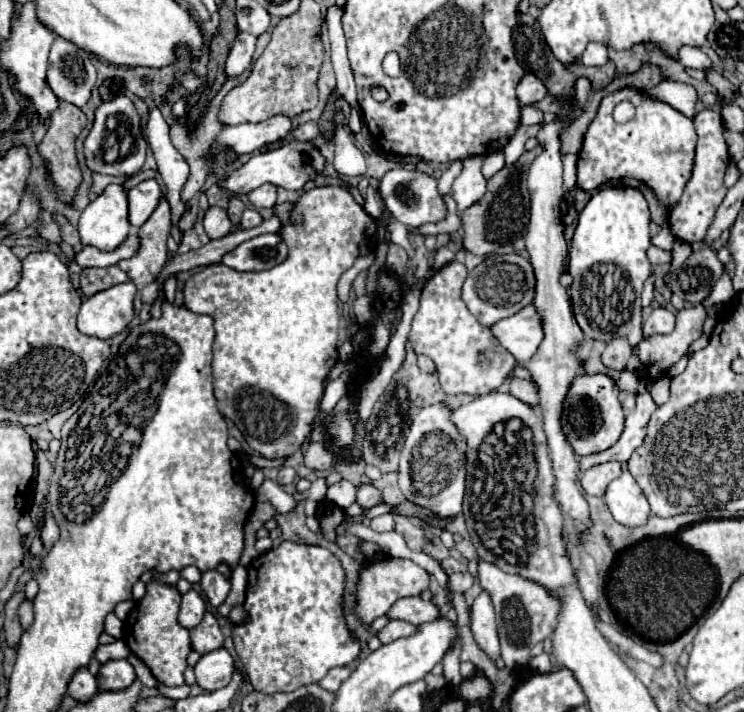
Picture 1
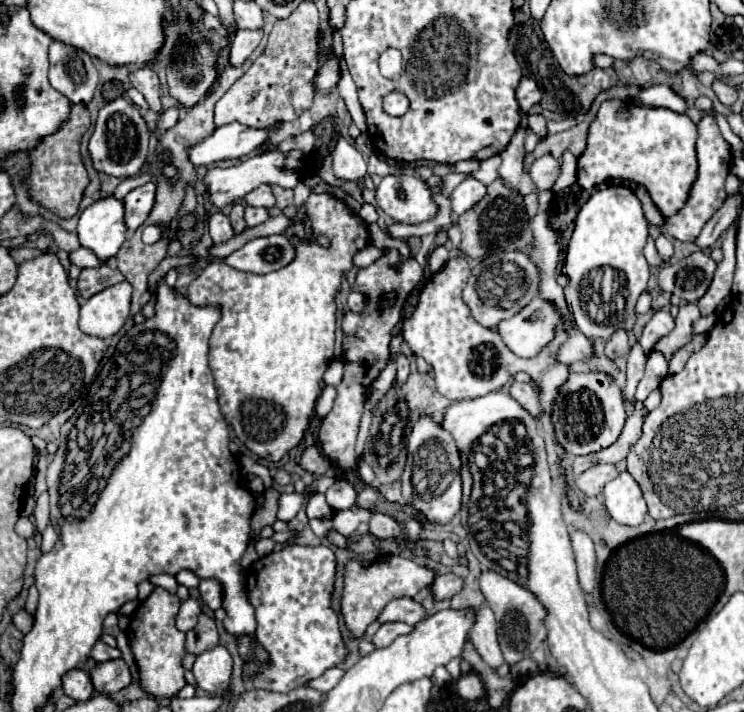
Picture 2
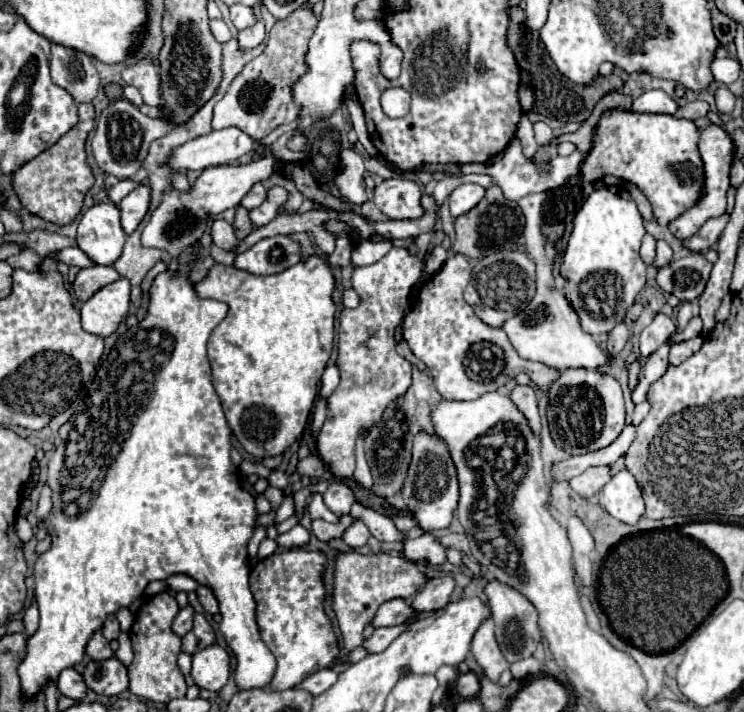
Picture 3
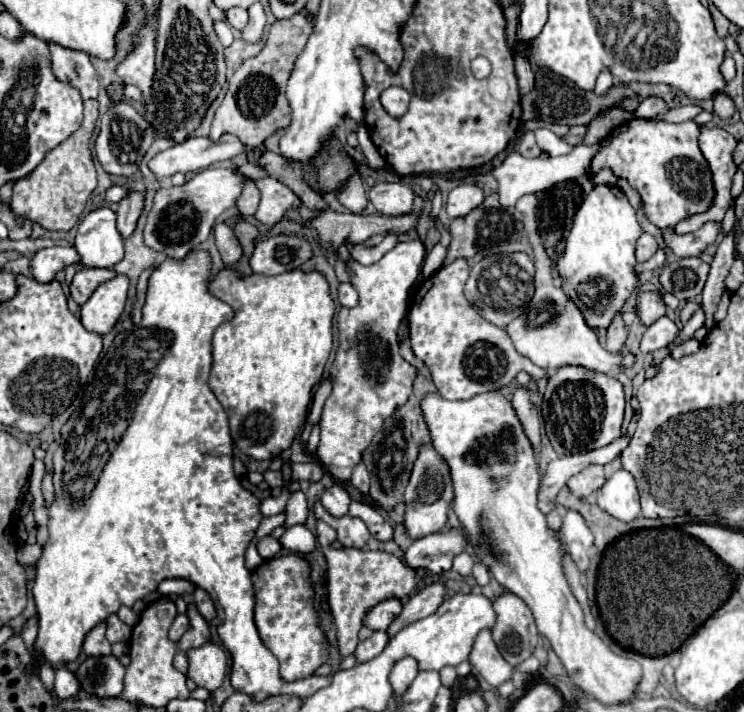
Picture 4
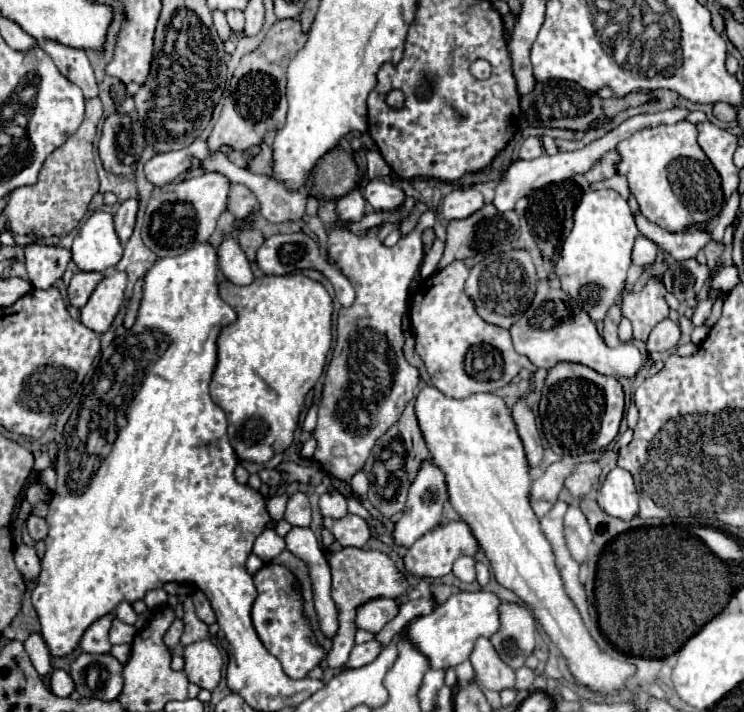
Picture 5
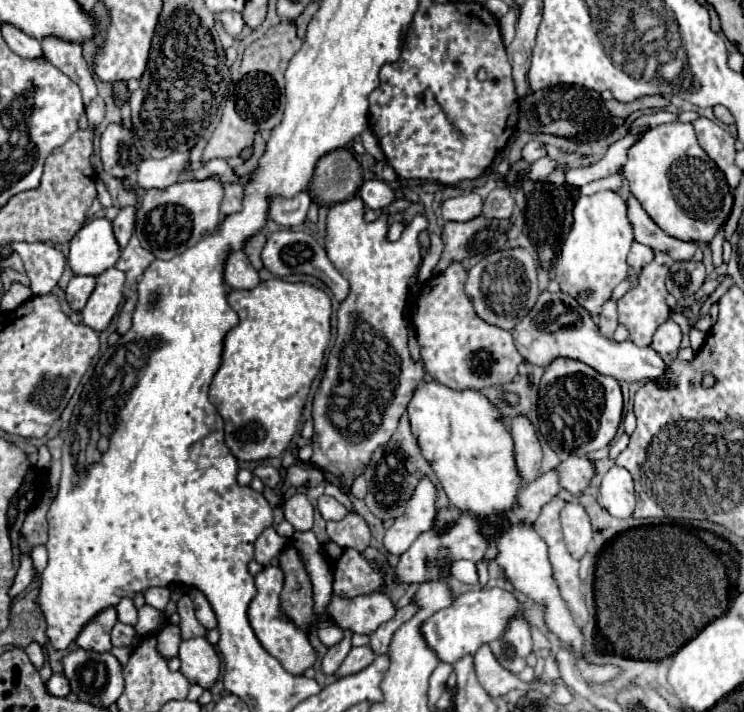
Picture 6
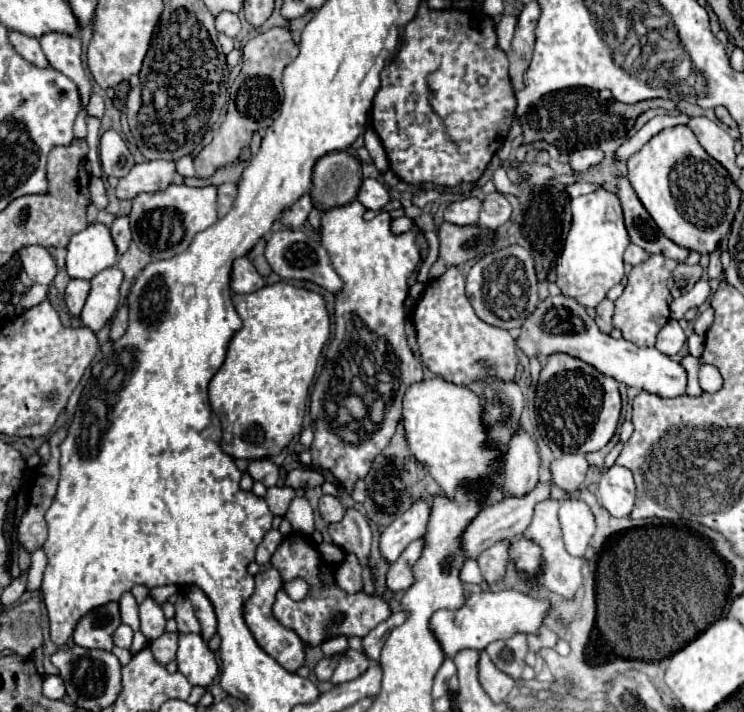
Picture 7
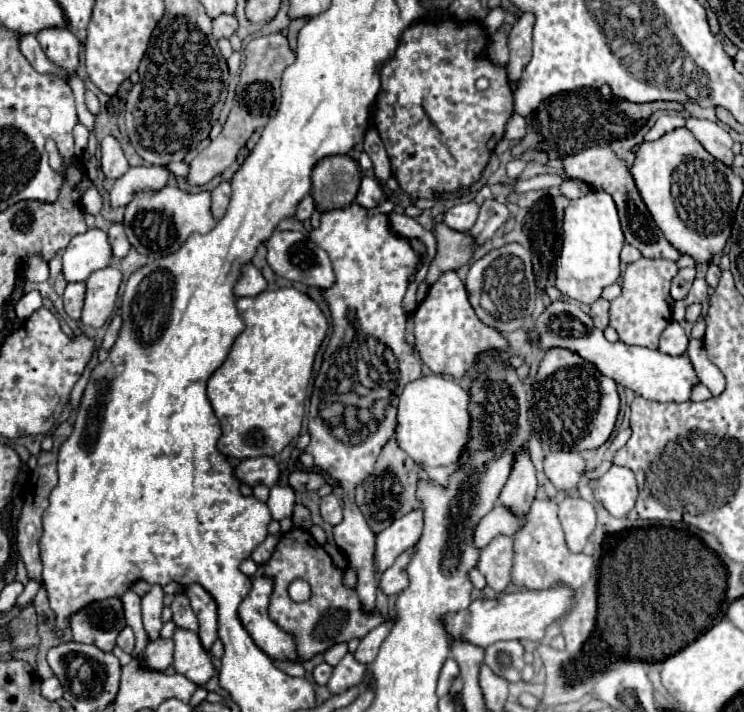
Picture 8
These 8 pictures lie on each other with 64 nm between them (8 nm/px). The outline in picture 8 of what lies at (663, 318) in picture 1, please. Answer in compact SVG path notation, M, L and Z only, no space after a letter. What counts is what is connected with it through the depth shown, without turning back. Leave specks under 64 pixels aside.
M672 320L668 324L668 328L662 332L658 350L664 352L664 354L670 354L670 356L686 354L686 350L688 350L688 336L686 336L686 332L682 330L682 326L676 320Z

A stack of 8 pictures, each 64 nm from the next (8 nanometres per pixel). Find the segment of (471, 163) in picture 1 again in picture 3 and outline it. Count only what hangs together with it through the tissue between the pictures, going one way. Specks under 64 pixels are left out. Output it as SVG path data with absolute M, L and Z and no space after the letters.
M460 184L450 194L450 214L462 216L470 212L484 198L484 188L478 184Z

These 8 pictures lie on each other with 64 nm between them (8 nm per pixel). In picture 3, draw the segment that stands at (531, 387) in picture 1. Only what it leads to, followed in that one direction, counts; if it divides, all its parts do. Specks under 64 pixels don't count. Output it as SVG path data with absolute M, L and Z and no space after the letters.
M514 386L514 390L510 392L510 398L516 404L516 408L526 416L530 430L538 438L540 436L540 414L538 414L536 392L530 386Z

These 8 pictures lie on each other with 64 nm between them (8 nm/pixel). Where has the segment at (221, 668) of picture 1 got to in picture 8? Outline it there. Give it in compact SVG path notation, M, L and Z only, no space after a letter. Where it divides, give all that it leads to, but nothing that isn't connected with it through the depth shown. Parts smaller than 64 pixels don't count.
M176 626L172 640L174 640L172 666L176 668L176 672L184 674L198 686L204 686L214 676L214 666L210 662L210 654L202 648L198 634Z

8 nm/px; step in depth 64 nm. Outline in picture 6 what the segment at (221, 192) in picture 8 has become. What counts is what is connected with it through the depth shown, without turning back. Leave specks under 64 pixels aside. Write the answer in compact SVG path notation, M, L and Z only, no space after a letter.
M224 184L224 198L222 198L222 204L220 204L220 214L222 216L228 216L228 214L240 210L242 192L244 192L242 184Z

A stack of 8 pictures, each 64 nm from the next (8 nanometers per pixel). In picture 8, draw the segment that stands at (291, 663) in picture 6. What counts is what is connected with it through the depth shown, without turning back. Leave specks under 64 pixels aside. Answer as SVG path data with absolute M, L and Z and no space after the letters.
M258 576L252 582L248 596L238 606L238 618L254 644L272 658L280 660L296 660L294 638L278 628L268 618L268 596L272 592L272 580Z

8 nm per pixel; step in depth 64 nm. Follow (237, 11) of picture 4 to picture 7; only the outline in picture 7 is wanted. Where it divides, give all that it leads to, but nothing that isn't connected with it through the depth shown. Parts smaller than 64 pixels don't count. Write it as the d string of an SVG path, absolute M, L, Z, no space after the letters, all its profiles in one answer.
M228 12L218 14L216 16L216 32L222 32L222 34L226 34L230 38L236 38L238 32L240 32L240 18L238 18L238 14L228 14Z

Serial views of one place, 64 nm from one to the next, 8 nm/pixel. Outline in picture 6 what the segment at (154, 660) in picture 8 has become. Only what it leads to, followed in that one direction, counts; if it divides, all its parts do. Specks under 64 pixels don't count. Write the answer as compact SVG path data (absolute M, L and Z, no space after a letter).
M166 626L156 636L156 650L166 660L170 660L178 654L178 646L180 646L180 628L178 626Z

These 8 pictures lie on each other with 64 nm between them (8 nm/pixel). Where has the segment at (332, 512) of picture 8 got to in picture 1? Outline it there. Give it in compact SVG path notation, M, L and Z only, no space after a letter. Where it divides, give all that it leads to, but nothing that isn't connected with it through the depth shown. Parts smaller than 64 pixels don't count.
M348 480L336 482L336 484L330 486L328 492L326 492L326 502L334 504L334 506L338 506L338 508L342 508L342 510L346 510L354 500L356 500L356 486L350 484Z

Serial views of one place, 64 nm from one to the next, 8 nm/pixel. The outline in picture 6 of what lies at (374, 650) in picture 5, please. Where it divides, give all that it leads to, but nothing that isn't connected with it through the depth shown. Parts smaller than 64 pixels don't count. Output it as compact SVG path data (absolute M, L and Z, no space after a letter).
M362 646L362 648L352 648L346 656L346 660L340 664L340 668L336 670L336 678L346 678L350 674L356 674L360 670L364 670L368 664L374 662L374 654L372 650L368 650L368 646Z

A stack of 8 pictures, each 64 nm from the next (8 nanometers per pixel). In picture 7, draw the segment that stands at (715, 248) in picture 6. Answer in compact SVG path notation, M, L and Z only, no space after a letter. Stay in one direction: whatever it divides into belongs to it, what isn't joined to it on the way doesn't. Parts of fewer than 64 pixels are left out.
M716 248L710 254L710 266L708 266L708 276L710 280L716 280L722 274L722 264L720 264L720 248Z

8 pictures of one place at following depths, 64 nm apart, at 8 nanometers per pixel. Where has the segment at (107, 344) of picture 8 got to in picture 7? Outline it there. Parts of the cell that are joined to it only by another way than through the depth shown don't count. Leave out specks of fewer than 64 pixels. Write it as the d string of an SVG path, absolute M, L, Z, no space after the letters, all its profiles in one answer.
M122 308L122 310L116 314L116 318L112 320L112 328L110 328L110 340L118 340L118 338L124 334L124 330L126 330L126 318L128 318L126 308Z

